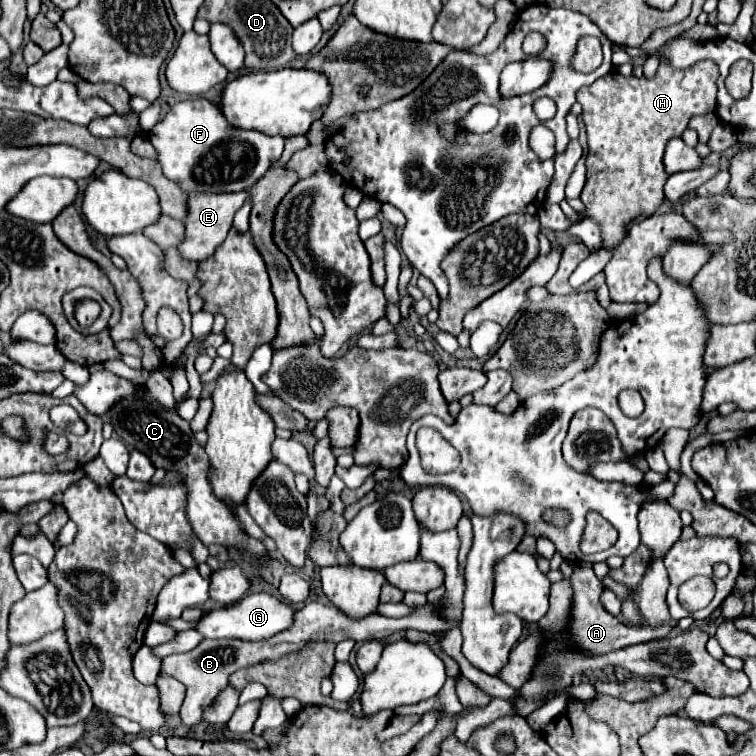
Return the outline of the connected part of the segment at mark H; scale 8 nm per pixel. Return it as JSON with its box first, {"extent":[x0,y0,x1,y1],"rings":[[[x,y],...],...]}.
{"extent":[576,60,718,236],"rings":[[[700,60],[690,68],[674,68],[672,64],[662,62],[654,78],[646,76],[626,78],[612,72],[576,92],[576,98],[584,108],[582,120],[586,124],[588,134],[588,158],[586,158],[588,180],[580,194],[584,210],[578,212],[582,220],[586,218],[596,220],[600,224],[602,236],[624,236],[630,222],[638,222],[640,218],[646,220],[660,208],[660,204],[664,202],[662,188],[668,180],[668,174],[662,164],[664,148],[672,138],[682,136],[692,116],[710,114],[716,110],[716,92],[718,92],[716,80],[718,68],[712,60]]]}

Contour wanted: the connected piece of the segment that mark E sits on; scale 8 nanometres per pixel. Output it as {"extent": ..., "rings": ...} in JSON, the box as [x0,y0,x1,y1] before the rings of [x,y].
{"extent":[178,192,248,260],"rings":[[[192,192],[188,194],[188,214],[184,220],[186,226],[186,234],[184,240],[178,244],[178,252],[184,260],[206,260],[228,236],[228,230],[232,226],[232,218],[236,214],[236,210],[246,202],[248,192],[232,192],[232,194],[214,194],[214,196],[206,196],[202,192]]]}

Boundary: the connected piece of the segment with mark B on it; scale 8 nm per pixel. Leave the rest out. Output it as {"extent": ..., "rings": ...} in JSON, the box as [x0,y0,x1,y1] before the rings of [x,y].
{"extent":[160,602,458,728],"rings":[[[308,602],[304,608],[296,610],[294,622],[290,628],[274,634],[272,638],[260,640],[260,642],[246,642],[246,640],[202,640],[194,650],[184,652],[184,654],[172,654],[162,660],[160,674],[172,676],[180,680],[186,686],[186,700],[184,700],[184,716],[182,724],[188,728],[198,726],[204,720],[206,708],[216,700],[216,696],[228,686],[228,678],[232,672],[240,668],[254,666],[264,660],[278,660],[288,654],[300,652],[308,642],[334,642],[338,644],[340,640],[354,640],[354,642],[364,642],[364,640],[384,640],[386,636],[394,632],[404,632],[406,628],[422,630],[422,632],[436,632],[436,630],[446,630],[454,628],[458,624],[450,624],[442,616],[434,614],[430,608],[434,604],[428,602],[426,606],[420,606],[414,614],[406,618],[384,618],[384,616],[366,616],[366,620],[346,620],[346,616],[338,616],[334,606],[324,606],[318,602]]]}

